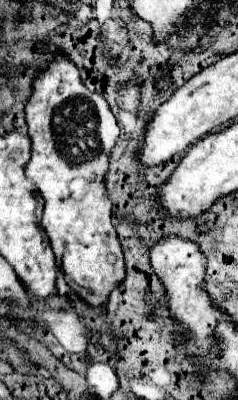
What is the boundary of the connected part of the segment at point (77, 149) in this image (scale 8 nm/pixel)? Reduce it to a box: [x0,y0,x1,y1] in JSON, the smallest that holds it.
[25,50,125,306]

